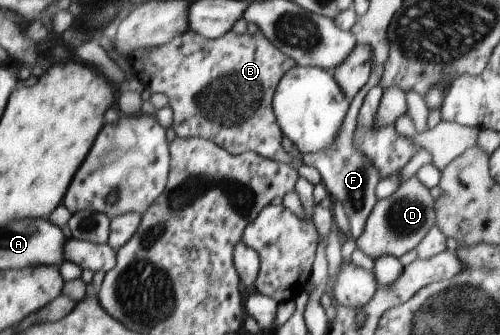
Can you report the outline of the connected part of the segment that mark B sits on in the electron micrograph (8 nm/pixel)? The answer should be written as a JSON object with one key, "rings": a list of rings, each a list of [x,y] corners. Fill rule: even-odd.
{"rings":[[[232,31],[219,38],[209,39],[197,32],[185,32],[165,46],[139,48],[129,58],[131,70],[139,82],[147,83],[151,93],[161,92],[169,98],[173,112],[172,128],[177,137],[199,137],[213,141],[219,148],[233,155],[253,151],[266,156],[269,160],[287,162],[289,156],[279,146],[281,132],[277,128],[275,113],[272,111],[273,92],[277,82],[296,66],[292,57],[285,56],[261,32],[241,35]]]}

